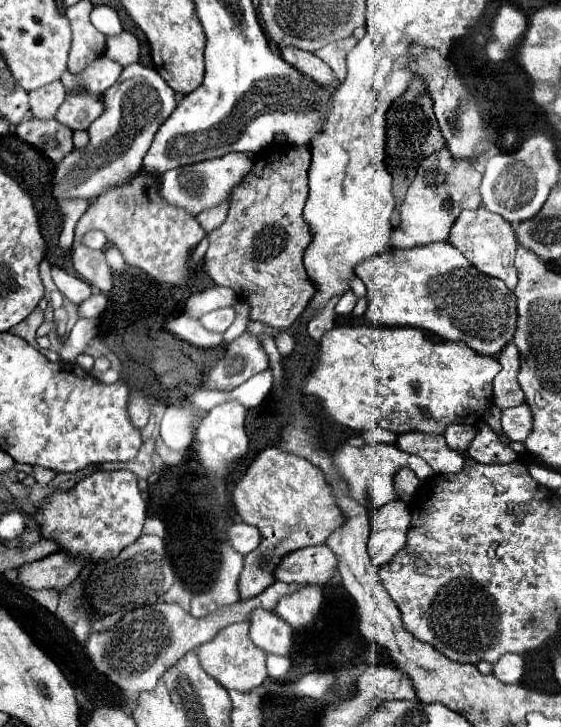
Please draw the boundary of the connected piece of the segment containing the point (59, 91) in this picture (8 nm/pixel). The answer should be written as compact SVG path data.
M55 81L29 93L29 105L35 119L53 119L57 109L61 107L61 101L65 101L65 89L61 81Z

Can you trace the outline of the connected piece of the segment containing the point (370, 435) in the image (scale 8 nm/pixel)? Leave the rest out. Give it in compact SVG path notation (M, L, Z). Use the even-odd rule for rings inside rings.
M373 427L365 433L361 433L361 437L367 443L395 443L395 439L397 439L397 435L393 431L387 431L387 429L381 429L381 427Z

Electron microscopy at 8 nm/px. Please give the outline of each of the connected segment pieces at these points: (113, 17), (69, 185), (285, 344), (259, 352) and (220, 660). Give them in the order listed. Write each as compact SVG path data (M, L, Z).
M97 5L91 11L91 23L103 33L103 35L117 35L123 31L119 15L115 9L107 7L107 5Z
M133 63L125 67L117 83L105 91L103 103L105 109L101 117L87 129L89 145L85 149L73 149L55 165L51 195L59 201L91 201L113 187L129 183L141 171L141 161L149 151L157 129L177 107L177 95L153 67Z
M281 331L279 337L275 339L275 343L277 343L277 349L279 349L281 357L289 357L293 353L293 349L295 349L295 339L291 337L289 331Z
M243 333L233 343L227 345L225 357L205 375L203 387L229 391L249 377L265 371L269 365L269 355L255 335Z
M235 623L225 629L221 629L211 641L203 643L199 649L199 661L201 667L215 677L225 689L237 689L237 691L251 691L267 679L267 667L265 667L265 653L253 645L249 639L249 623Z

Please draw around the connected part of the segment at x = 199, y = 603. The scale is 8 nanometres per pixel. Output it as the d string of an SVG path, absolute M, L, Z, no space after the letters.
M221 543L221 559L219 569L213 585L197 593L191 599L191 615L193 617L205 617L225 605L233 605L239 601L239 573L243 569L243 555L239 555L229 543Z

